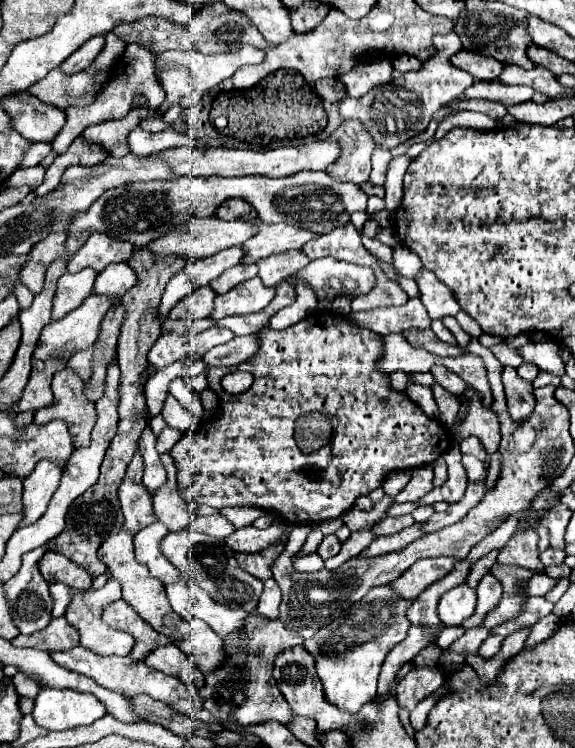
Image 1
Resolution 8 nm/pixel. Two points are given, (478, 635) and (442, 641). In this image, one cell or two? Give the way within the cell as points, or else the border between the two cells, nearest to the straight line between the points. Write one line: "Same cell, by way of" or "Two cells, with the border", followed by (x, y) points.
Two cells, with the border (450, 648), (450, 646), (452, 646), (452, 644), (454, 644), (456, 640), (462, 638), (466, 631)

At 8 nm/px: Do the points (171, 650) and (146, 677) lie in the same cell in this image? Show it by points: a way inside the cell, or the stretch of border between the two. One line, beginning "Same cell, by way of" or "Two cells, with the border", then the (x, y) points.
Two cells, with the border (144, 661), (150, 668), (163, 672), (166, 676), (175, 676), (189, 687), (197, 685)

